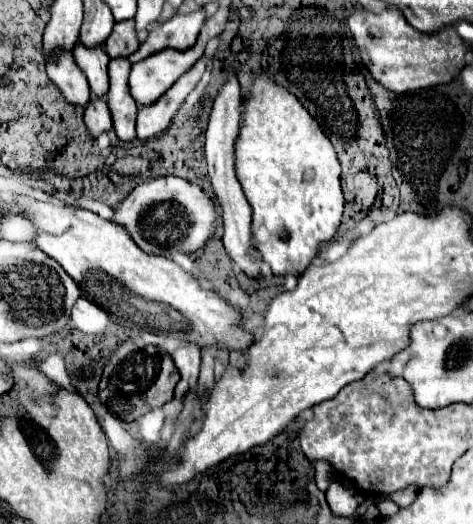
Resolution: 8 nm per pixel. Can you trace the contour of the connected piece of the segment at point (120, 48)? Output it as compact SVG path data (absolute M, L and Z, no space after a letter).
M134 20L116 22L108 40L104 40L104 48L106 48L106 54L110 58L130 56L132 52L136 52L138 46L140 46L140 42L138 42L138 36L136 36Z

